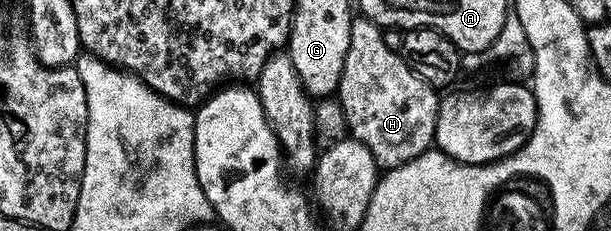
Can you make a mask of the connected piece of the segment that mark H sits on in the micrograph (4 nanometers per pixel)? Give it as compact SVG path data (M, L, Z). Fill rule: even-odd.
M351 18L348 53L344 57L344 73L340 73L336 102L344 109L349 138L360 141L379 168L389 169L431 150L440 95L404 62L399 52L384 45L382 33L383 28L371 19Z

